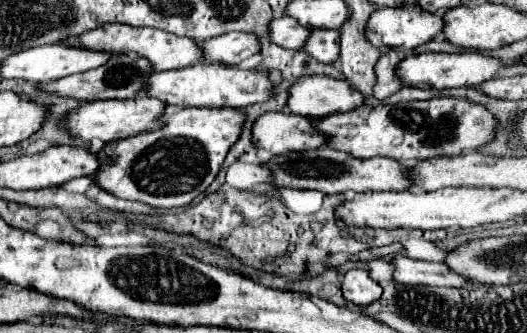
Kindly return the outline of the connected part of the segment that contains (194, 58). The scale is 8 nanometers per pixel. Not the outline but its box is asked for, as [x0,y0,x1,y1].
[65,24,203,70]

